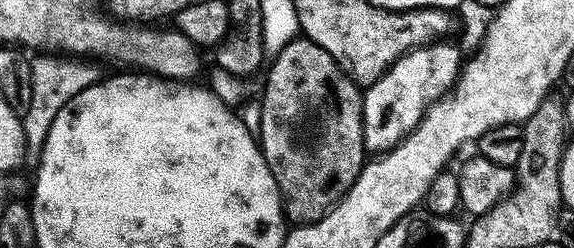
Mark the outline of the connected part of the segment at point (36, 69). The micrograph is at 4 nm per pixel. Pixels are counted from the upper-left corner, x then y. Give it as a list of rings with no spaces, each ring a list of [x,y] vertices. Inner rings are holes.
[[[40,53],[37,56],[32,59],[30,69],[30,105],[22,113],[24,150],[27,162],[32,162],[32,165],[39,164],[44,142],[50,133],[50,125],[54,117],[58,117],[58,109],[62,109],[66,101],[82,93],[82,89],[86,89],[98,79],[95,69],[88,64],[91,62],[81,61],[76,57],[59,57],[54,53]]]

